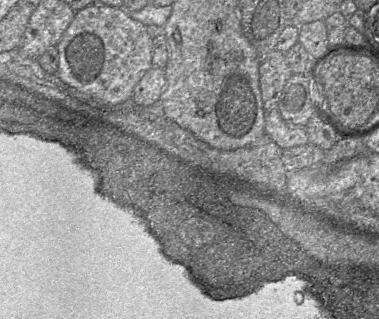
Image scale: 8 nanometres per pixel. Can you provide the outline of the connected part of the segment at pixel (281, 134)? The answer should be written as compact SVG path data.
M277 106L265 111L265 134L281 149L308 144L305 126L285 122Z

